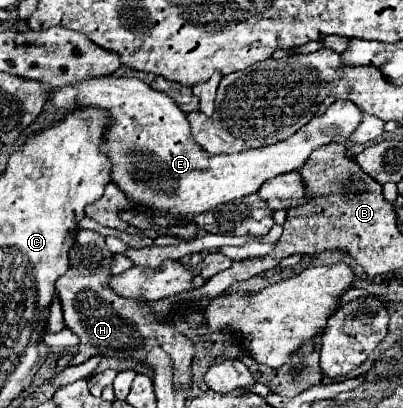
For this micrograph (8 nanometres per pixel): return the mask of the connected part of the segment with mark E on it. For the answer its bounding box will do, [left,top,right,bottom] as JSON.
[49,75,363,215]

